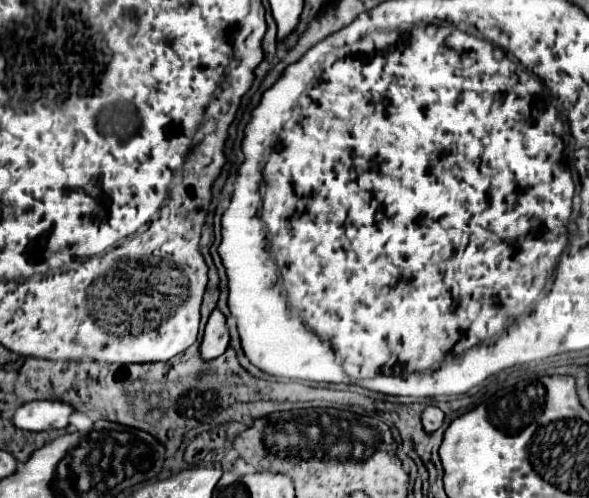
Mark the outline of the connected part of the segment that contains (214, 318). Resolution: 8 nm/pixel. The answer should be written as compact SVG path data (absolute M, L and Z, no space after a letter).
M214 309L204 331L204 339L200 343L200 355L202 359L220 357L228 349L228 345L230 345L230 333L226 315L220 309Z

